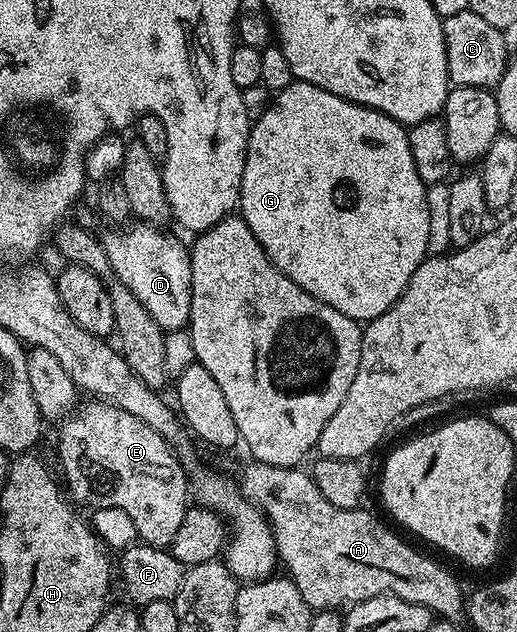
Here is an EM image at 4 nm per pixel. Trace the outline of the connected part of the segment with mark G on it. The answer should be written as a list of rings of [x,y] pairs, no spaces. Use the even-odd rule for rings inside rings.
[[[293,80],[290,87],[275,94],[274,100],[263,115],[251,122],[240,184],[239,216],[243,217],[246,227],[254,231],[254,239],[262,243],[266,255],[278,267],[278,271],[282,271],[282,275],[286,275],[295,285],[302,287],[302,291],[334,307],[334,311],[346,315],[351,321],[367,323],[385,313],[402,295],[416,268],[424,262],[425,257],[429,256],[430,207],[426,203],[427,194],[425,183],[422,179],[418,179],[418,171],[414,168],[414,155],[410,155],[408,129],[377,109],[355,105],[338,95],[330,95],[330,91],[322,91],[322,87]]]

